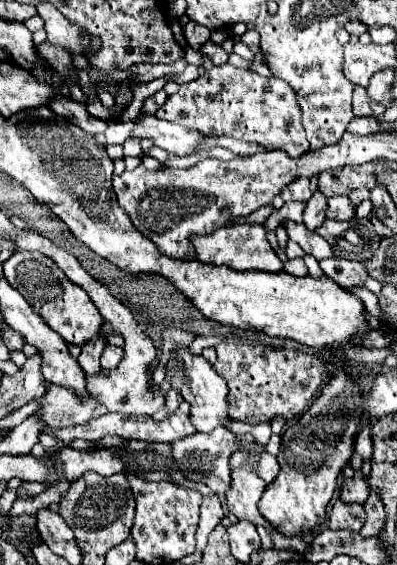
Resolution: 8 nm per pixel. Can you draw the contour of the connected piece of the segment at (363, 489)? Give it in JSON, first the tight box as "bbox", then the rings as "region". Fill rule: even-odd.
{"bbox":[341,478,369,504],"region":[[[349,478],[341,486],[341,500],[347,504],[353,504],[353,502],[365,504],[367,496],[369,496],[369,488],[363,478]]]}

